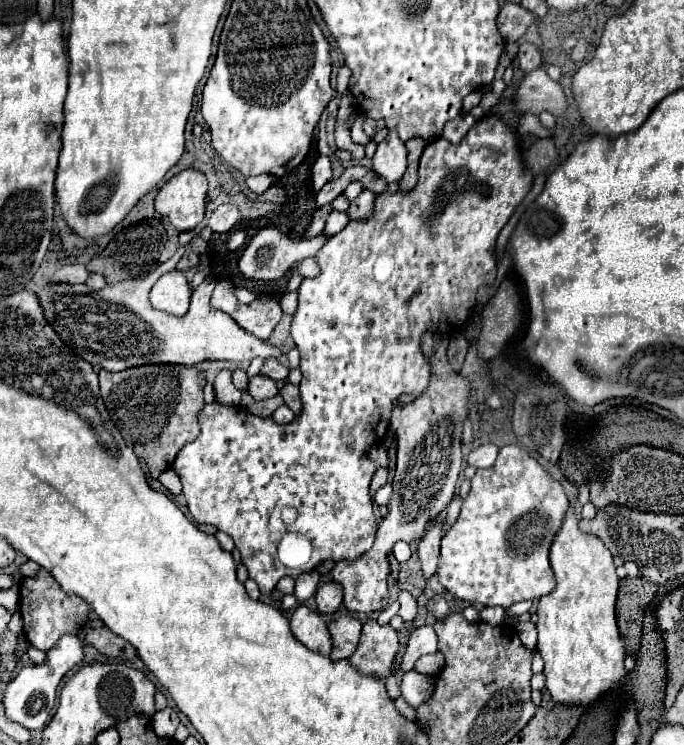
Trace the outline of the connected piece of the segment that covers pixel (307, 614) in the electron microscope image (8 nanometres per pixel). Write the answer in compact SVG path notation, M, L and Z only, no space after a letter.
M306 605L296 607L292 619L290 619L290 627L294 637L304 643L308 649L322 653L322 655L330 655L332 651L332 637L328 633L326 621L320 617L320 613L308 609Z

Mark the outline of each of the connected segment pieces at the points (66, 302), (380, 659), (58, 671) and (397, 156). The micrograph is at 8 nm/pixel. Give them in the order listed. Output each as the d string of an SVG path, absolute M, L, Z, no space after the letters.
M177 250L167 262L158 265L146 279L130 279L126 283L106 285L100 291L88 285L46 285L38 297L46 319L60 339L74 349L84 361L100 365L108 371L124 371L134 365L148 363L178 363L192 367L202 361L252 361L254 357L282 357L282 351L246 333L224 311L210 307L214 279L206 279L194 293L190 311L184 317L174 317L152 309L149 293L154 283L166 272L175 269L184 251Z
M366 621L356 653L350 657L350 663L362 673L376 673L386 681L386 689L392 699L400 697L400 687L390 667L396 657L400 643L398 635L390 625L378 625L376 621Z
M66 633L56 645L54 649L50 649L46 653L44 663L40 665L28 665L22 667L22 671L16 675L16 679L8 685L6 693L4 693L4 707L6 707L6 715L12 721L22 723L26 729L42 729L46 725L46 717L50 717L54 701L56 701L56 687L62 681L62 677L78 663L84 661L84 647L78 639L78 635L74 633Z
M390 131L388 137L378 143L378 149L372 157L372 169L388 183L400 181L406 173L406 147L396 131Z

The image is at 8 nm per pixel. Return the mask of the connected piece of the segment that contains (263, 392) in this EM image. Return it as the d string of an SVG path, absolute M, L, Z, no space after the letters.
M256 375L250 379L250 387L248 387L248 393L256 399L256 401L264 401L264 399L270 399L274 395L278 395L278 387L276 387L276 381L264 377L264 375Z

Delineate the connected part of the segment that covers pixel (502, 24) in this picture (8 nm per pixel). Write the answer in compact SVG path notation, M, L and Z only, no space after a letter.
M514 3L502 5L502 11L498 15L498 29L508 43L516 43L532 23L534 23L534 15L526 11L522 5L514 5Z

